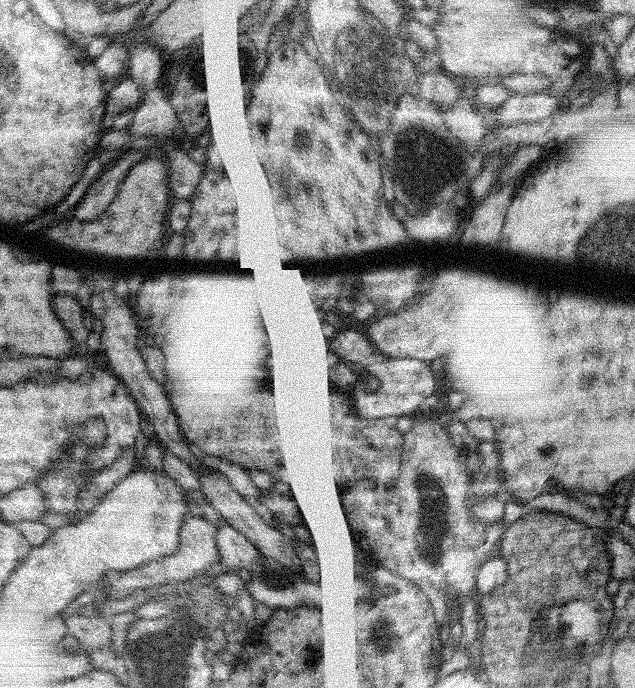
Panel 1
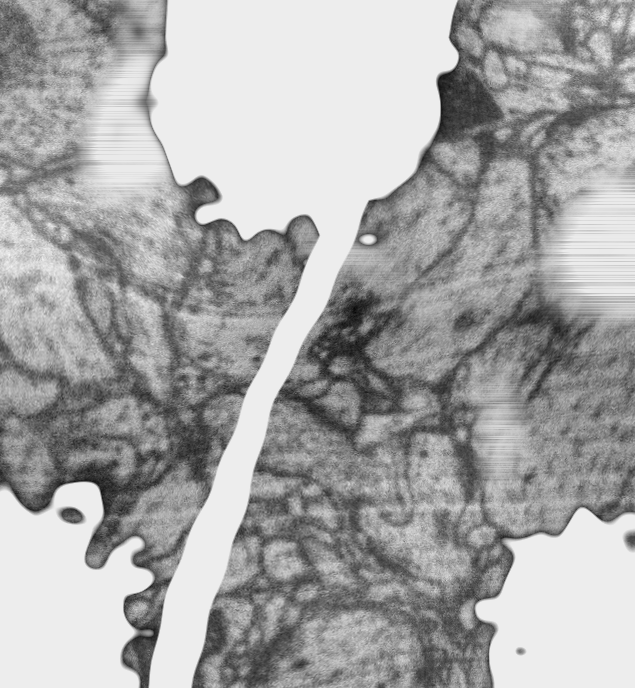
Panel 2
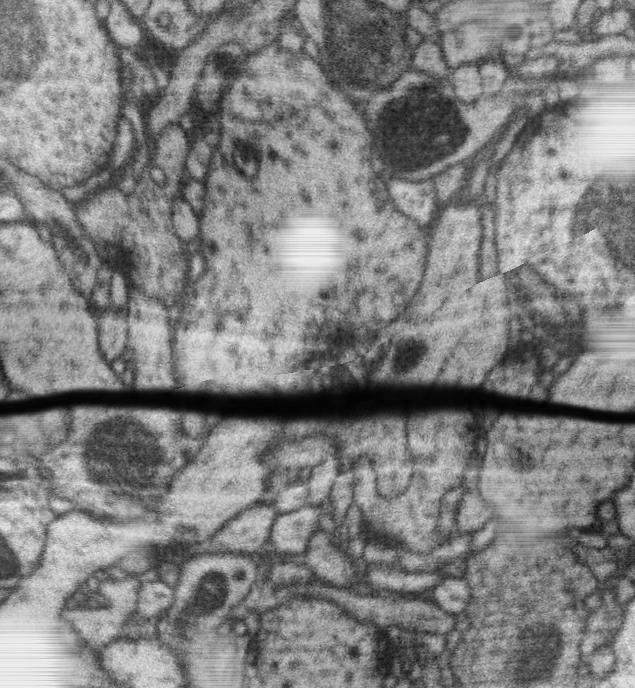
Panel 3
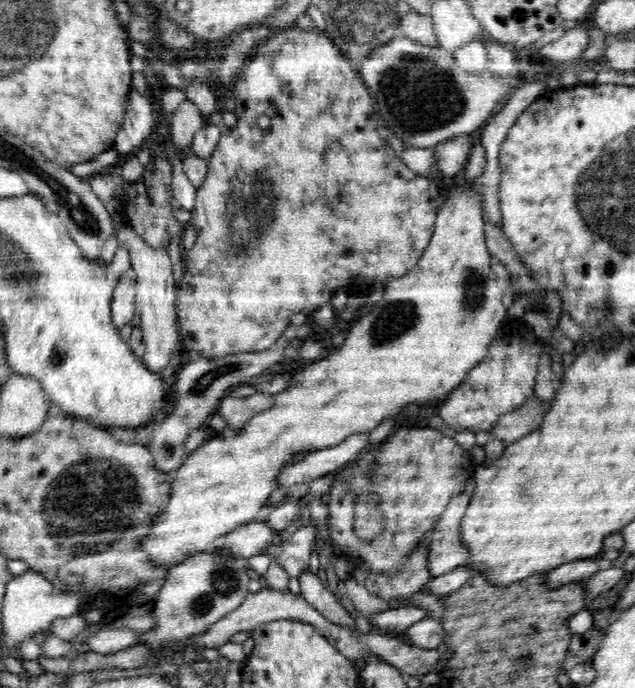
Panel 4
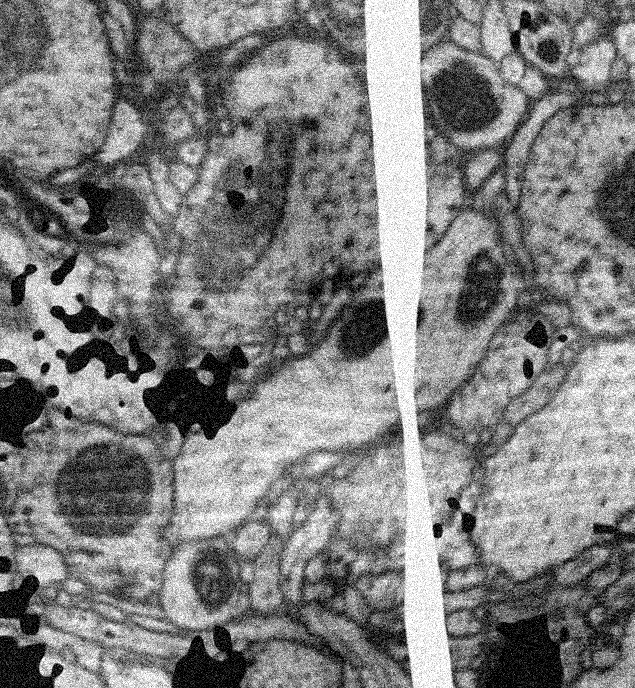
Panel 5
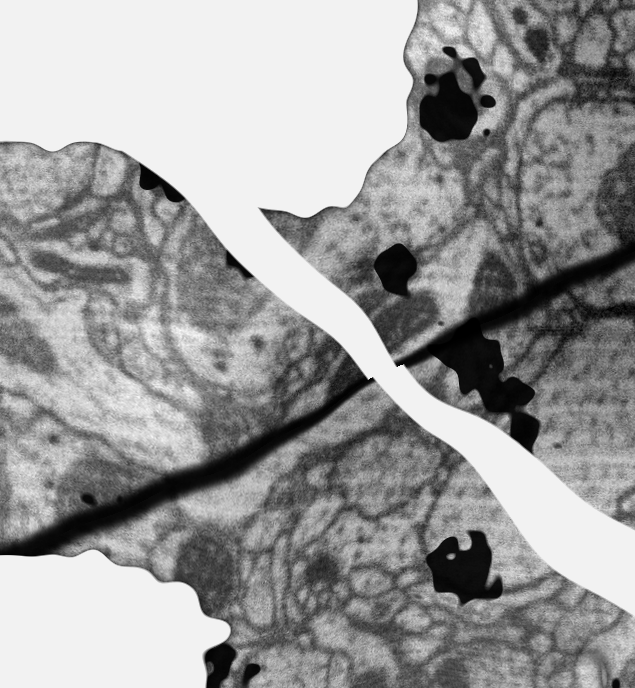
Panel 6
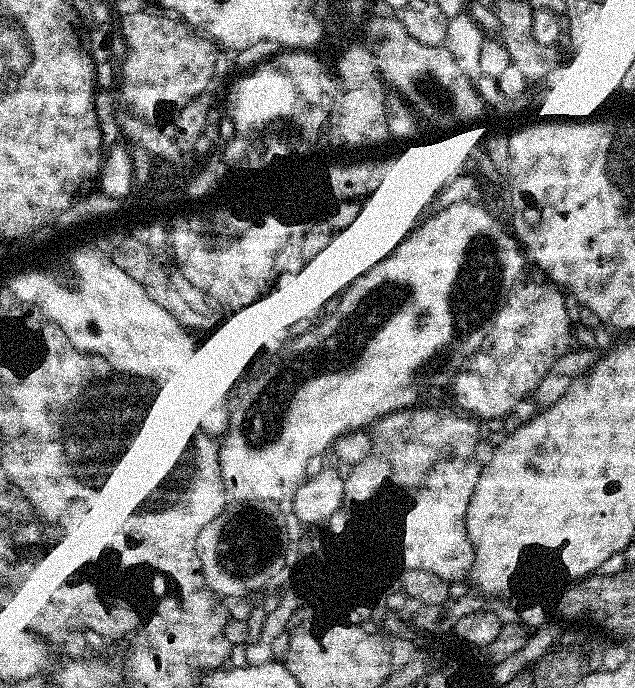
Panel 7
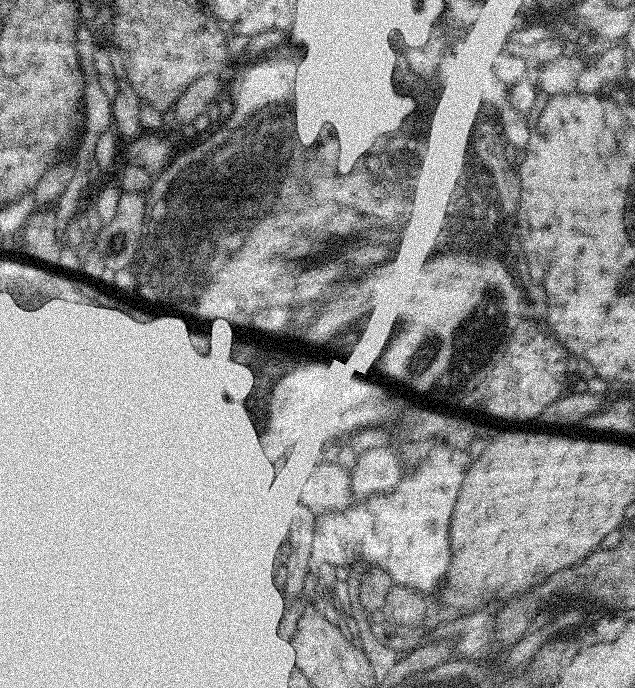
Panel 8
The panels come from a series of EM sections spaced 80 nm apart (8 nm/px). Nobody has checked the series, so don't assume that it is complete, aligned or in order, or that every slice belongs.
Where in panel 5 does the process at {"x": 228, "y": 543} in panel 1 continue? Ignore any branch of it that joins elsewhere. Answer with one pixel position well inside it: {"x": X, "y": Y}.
{"x": 315, "y": 535}

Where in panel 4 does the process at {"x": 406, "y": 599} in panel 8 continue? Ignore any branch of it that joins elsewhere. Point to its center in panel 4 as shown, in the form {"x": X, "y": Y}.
{"x": 409, "y": 582}

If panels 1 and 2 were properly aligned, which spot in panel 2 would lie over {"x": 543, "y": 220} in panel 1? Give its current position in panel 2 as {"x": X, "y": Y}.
{"x": 586, "y": 165}

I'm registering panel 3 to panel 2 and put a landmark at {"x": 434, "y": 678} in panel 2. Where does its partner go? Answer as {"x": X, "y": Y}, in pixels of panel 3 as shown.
{"x": 401, "y": 667}

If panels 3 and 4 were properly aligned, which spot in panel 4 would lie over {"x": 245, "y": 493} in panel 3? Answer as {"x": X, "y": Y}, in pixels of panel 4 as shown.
{"x": 227, "y": 515}

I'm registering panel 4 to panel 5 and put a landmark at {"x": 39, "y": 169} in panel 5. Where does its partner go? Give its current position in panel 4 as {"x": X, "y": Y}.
{"x": 66, "y": 160}

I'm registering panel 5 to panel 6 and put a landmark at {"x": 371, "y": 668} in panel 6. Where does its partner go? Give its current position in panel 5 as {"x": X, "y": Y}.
{"x": 381, "y": 682}

